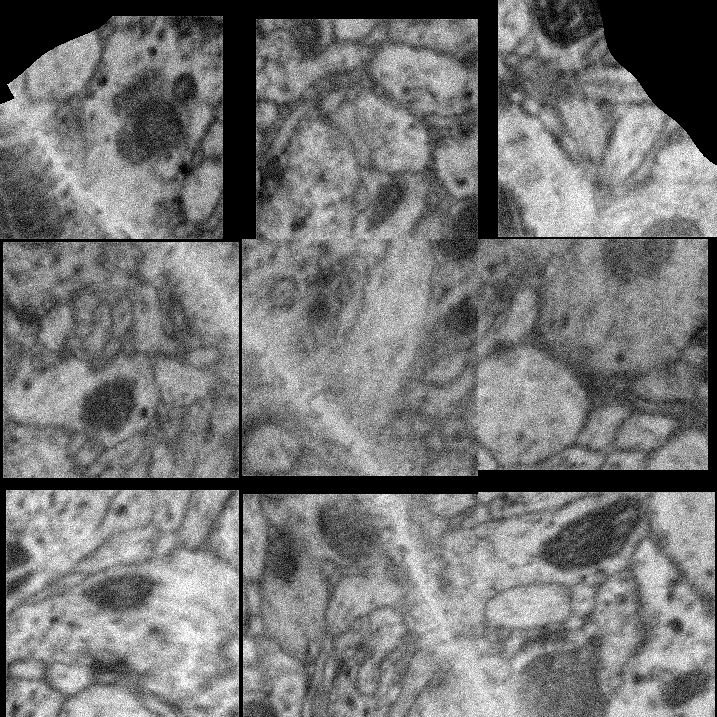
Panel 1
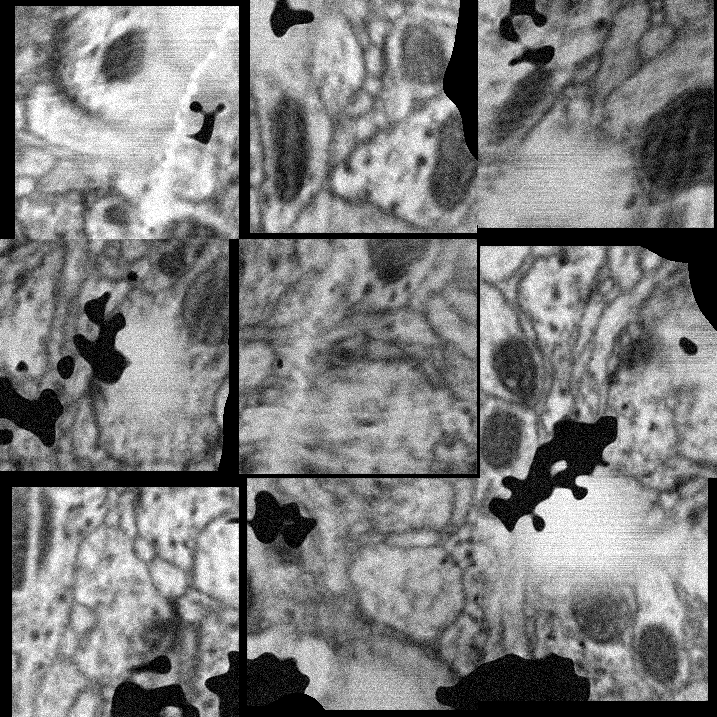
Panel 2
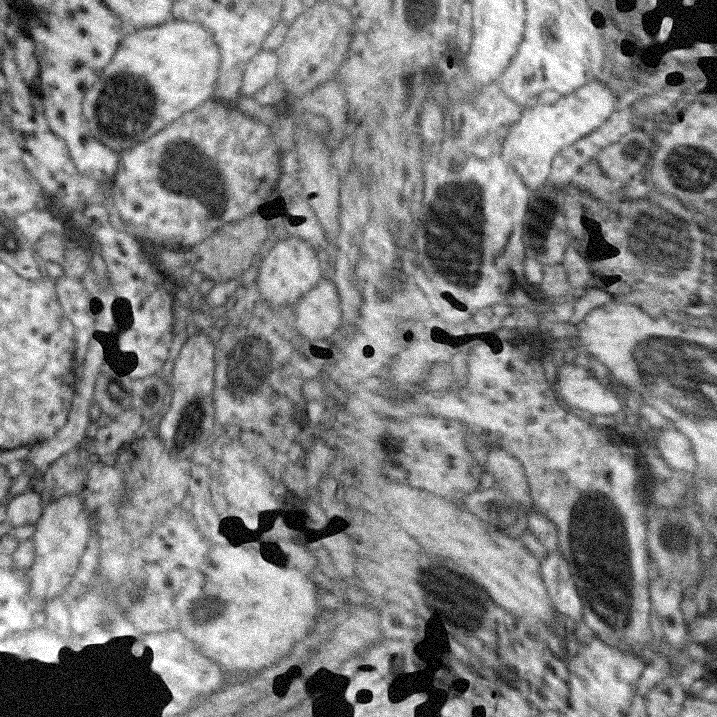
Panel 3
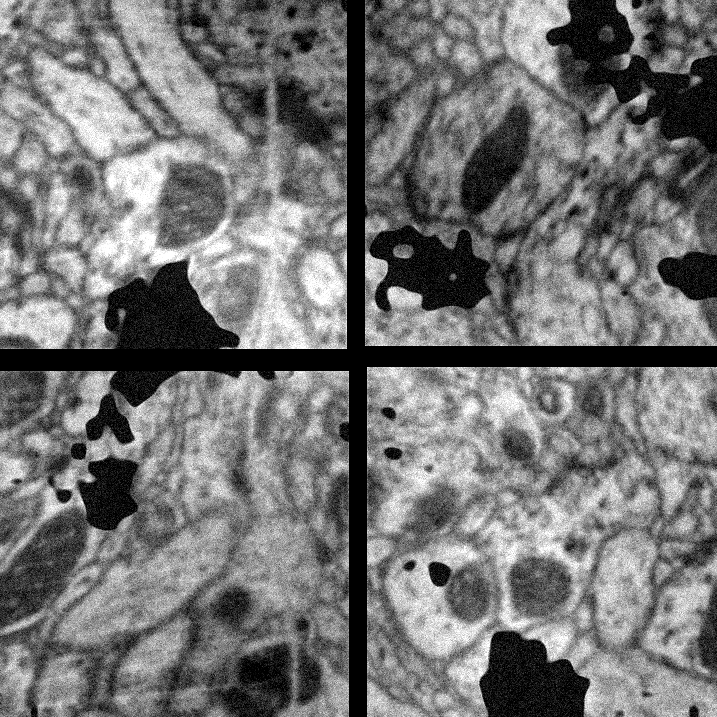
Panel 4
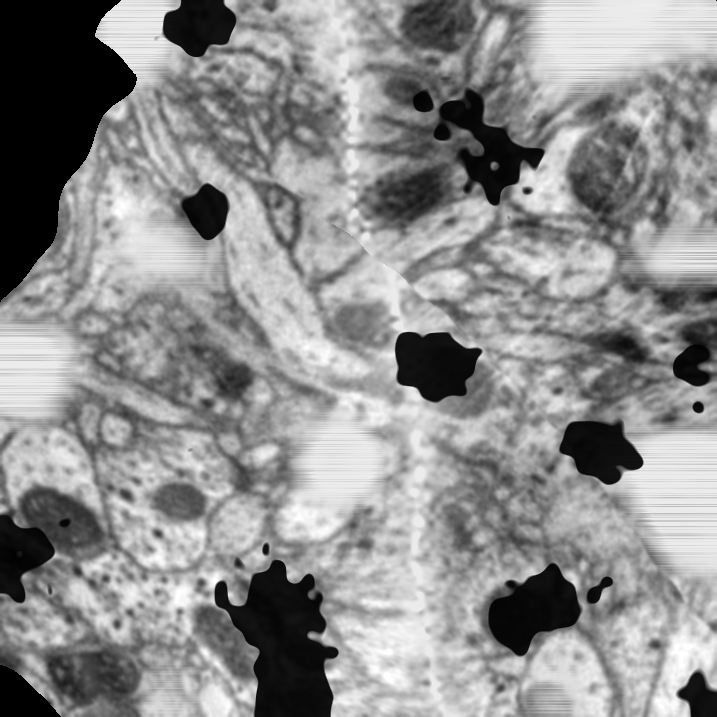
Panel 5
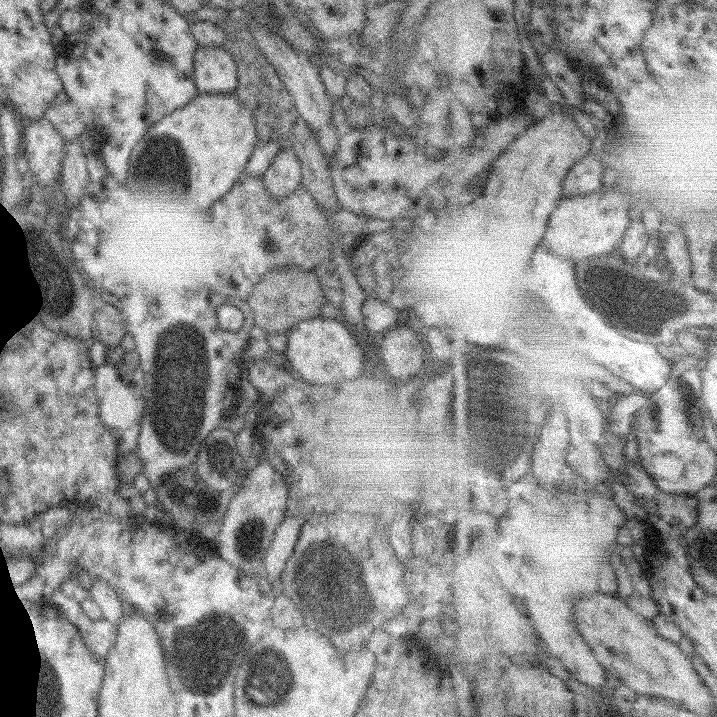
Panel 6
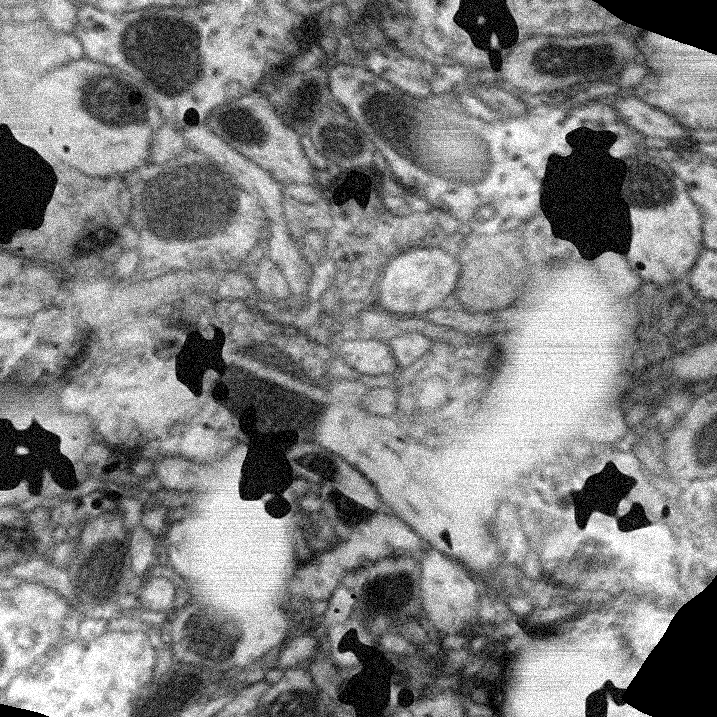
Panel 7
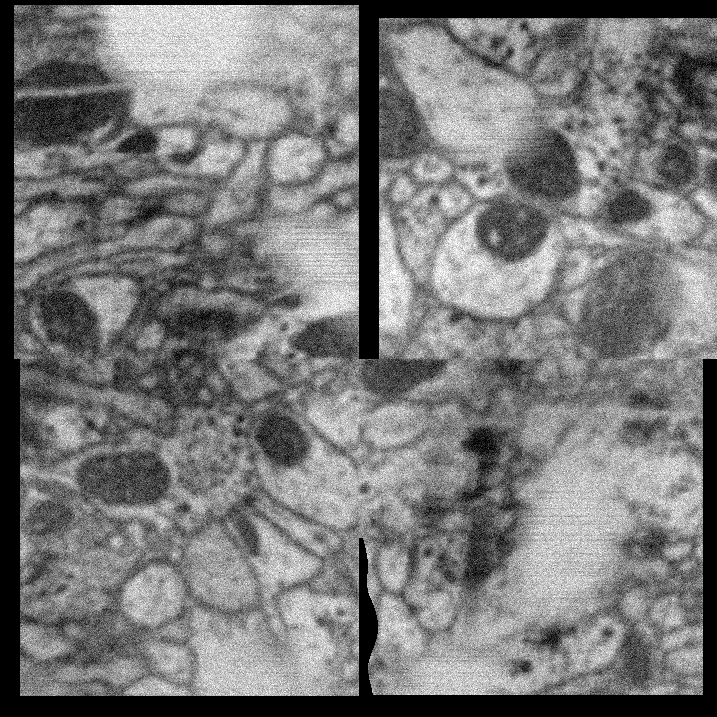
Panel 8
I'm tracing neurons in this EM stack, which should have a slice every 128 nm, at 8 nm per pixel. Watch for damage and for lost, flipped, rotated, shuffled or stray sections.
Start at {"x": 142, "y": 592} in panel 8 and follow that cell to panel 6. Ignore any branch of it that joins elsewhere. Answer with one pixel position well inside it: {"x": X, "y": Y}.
{"x": 322, "y": 349}

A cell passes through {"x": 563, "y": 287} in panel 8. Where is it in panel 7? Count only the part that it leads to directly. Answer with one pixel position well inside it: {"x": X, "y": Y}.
{"x": 167, "y": 144}

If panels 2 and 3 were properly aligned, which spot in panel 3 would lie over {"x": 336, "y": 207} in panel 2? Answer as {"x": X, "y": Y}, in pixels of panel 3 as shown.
{"x": 47, "y": 636}

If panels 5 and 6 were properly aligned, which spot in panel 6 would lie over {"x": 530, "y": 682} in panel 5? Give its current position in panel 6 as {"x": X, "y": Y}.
{"x": 288, "y": 635}

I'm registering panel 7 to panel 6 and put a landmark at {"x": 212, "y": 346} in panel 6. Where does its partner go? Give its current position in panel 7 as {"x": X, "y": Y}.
{"x": 457, "y": 190}

